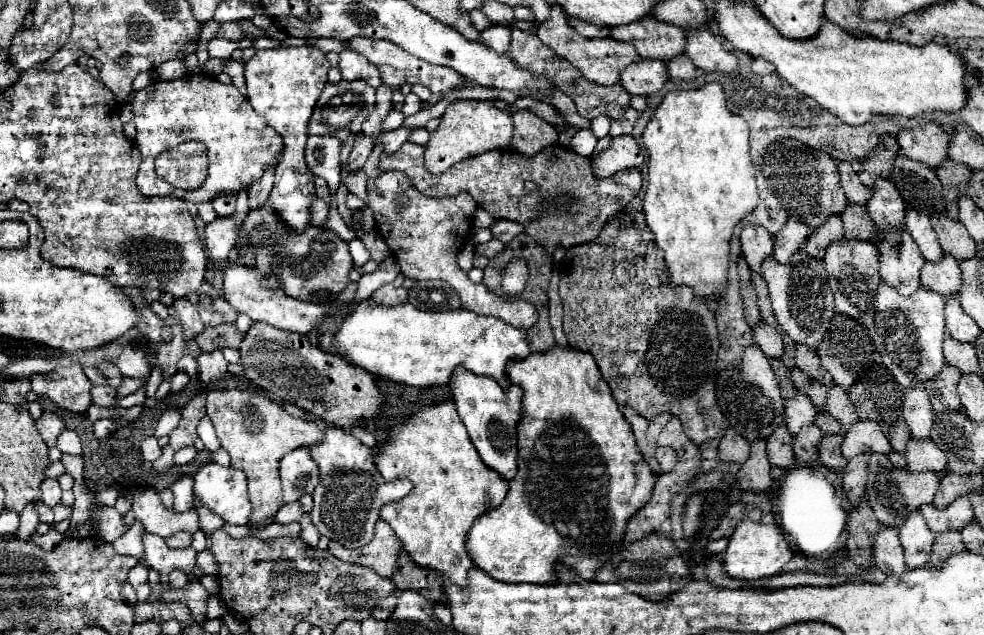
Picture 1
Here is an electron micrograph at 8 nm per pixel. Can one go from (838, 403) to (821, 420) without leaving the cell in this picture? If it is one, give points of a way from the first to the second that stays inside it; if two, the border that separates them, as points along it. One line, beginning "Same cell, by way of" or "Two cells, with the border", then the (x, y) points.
Two cells, with the border (825, 412), (831, 414), (833, 418), (836, 418), (842, 424), (842, 429), (844, 429), (844, 433)

